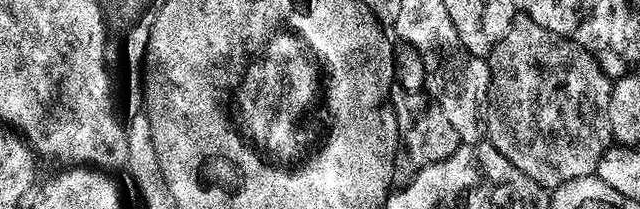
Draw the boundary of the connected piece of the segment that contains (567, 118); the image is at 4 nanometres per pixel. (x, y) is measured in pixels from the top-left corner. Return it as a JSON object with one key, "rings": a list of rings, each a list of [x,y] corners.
{"rings":[[[519,16],[512,23],[508,35],[504,35],[504,39],[500,39],[500,43],[496,43],[496,47],[488,58],[488,64],[490,67],[490,86],[484,110],[484,133],[490,144],[496,147],[496,151],[500,151],[500,155],[504,155],[504,159],[508,159],[508,163],[512,163],[512,167],[516,167],[516,171],[520,171],[525,177],[532,179],[547,191],[553,191],[558,186],[574,179],[595,176],[604,151],[611,148],[614,141],[612,127],[608,123],[608,103],[614,86],[612,78],[602,70],[600,63],[596,63],[594,56],[588,51],[584,51],[584,47],[572,43],[567,37],[561,37],[548,31],[548,27],[540,27],[540,23],[536,23],[532,18]]]}

